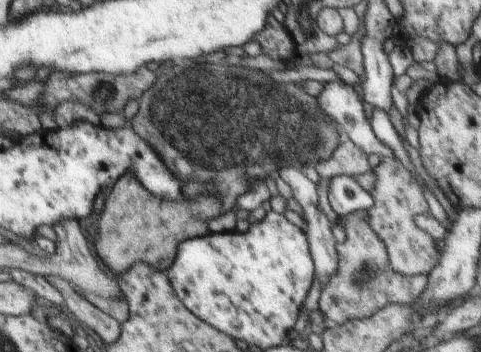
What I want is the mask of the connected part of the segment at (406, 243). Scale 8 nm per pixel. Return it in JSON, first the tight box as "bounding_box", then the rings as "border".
{"bounding_box":[366,157,440,275],"border":[[[382,157],[379,165],[372,171],[375,174],[375,186],[370,193],[373,206],[366,210],[367,224],[383,240],[393,272],[403,275],[429,275],[430,271],[438,265],[440,255],[435,239],[424,230],[419,230],[413,222],[413,216],[425,214],[429,206],[425,202],[421,186],[413,180],[409,170],[399,160]]]}

